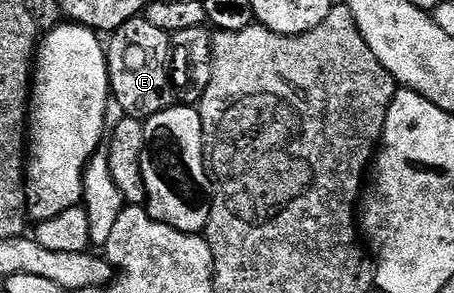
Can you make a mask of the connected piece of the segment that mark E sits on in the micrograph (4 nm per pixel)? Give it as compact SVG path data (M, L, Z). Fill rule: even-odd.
M139 17L129 19L127 23L120 25L109 39L106 47L106 64L110 74L110 94L116 105L118 102L121 114L145 121L156 113L175 106L171 32L160 29L157 23L150 23L146 18Z

